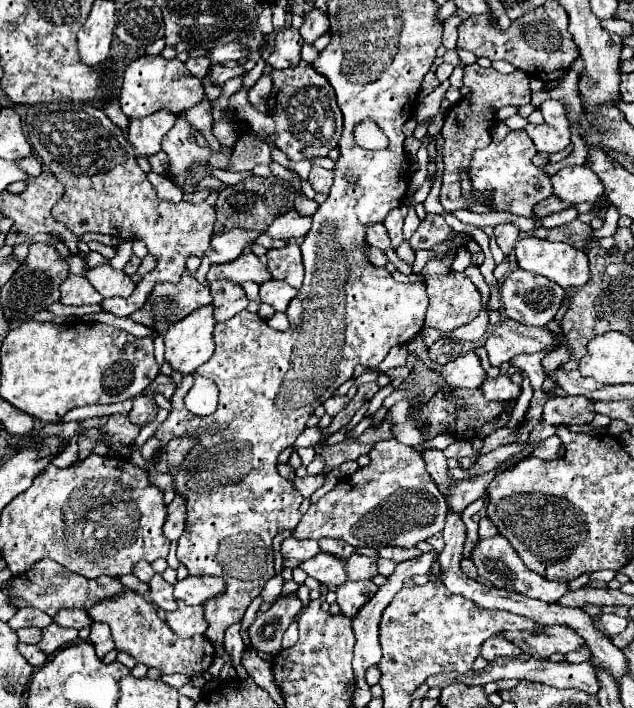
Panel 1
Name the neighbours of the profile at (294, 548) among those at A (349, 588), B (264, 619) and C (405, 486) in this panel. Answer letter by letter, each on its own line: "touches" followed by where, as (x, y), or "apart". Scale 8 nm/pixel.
A: apart
B: apart
C: touches (304, 539)

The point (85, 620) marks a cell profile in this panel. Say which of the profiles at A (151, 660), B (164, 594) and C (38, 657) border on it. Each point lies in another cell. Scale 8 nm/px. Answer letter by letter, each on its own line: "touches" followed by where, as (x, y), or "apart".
A: touches (89, 615)
B: apart
C: apart

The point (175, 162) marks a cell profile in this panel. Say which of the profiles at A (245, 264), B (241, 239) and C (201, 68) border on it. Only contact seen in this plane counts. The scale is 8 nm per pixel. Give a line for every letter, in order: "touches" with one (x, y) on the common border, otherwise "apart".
A: apart
B: apart
C: apart

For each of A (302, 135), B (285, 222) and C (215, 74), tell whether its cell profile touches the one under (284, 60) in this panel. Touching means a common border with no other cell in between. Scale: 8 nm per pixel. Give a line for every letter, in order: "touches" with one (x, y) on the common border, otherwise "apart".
A: touches (287, 67)
B: apart
C: apart

